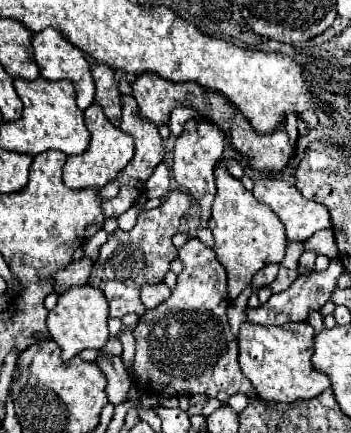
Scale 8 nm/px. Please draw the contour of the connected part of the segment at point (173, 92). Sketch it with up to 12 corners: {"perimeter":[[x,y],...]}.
{"perimeter":[[159,75],[133,81],[133,97],[155,125],[175,107],[213,121],[249,167],[279,173],[293,147],[285,129],[257,135],[223,95]]}

